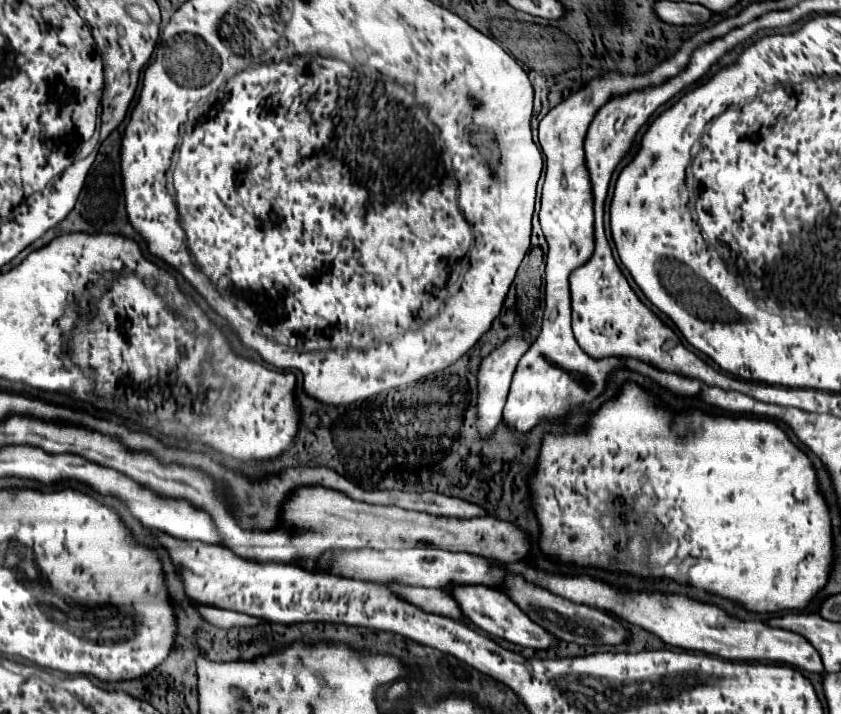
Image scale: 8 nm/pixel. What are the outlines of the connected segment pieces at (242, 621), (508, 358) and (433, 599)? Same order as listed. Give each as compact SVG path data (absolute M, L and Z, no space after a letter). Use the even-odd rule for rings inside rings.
M198 605L198 611L202 613L202 617L206 621L210 621L216 627L252 627L252 625L258 625L262 621L262 619L248 617L248 615L242 615L242 613L232 613L232 611L204 607L204 605Z
M512 337L502 347L494 349L480 365L480 373L478 373L478 429L484 437L490 435L502 421L502 409L506 405L512 375L516 371L520 357L526 353L526 349L528 349L528 343L522 337Z
M390 585L390 589L396 595L400 595L402 599L418 605L420 609L424 609L428 613L440 613L440 615L446 615L456 621L464 619L458 605L454 605L454 599L448 593L442 593L440 589L424 589L424 587L410 589L404 585Z

